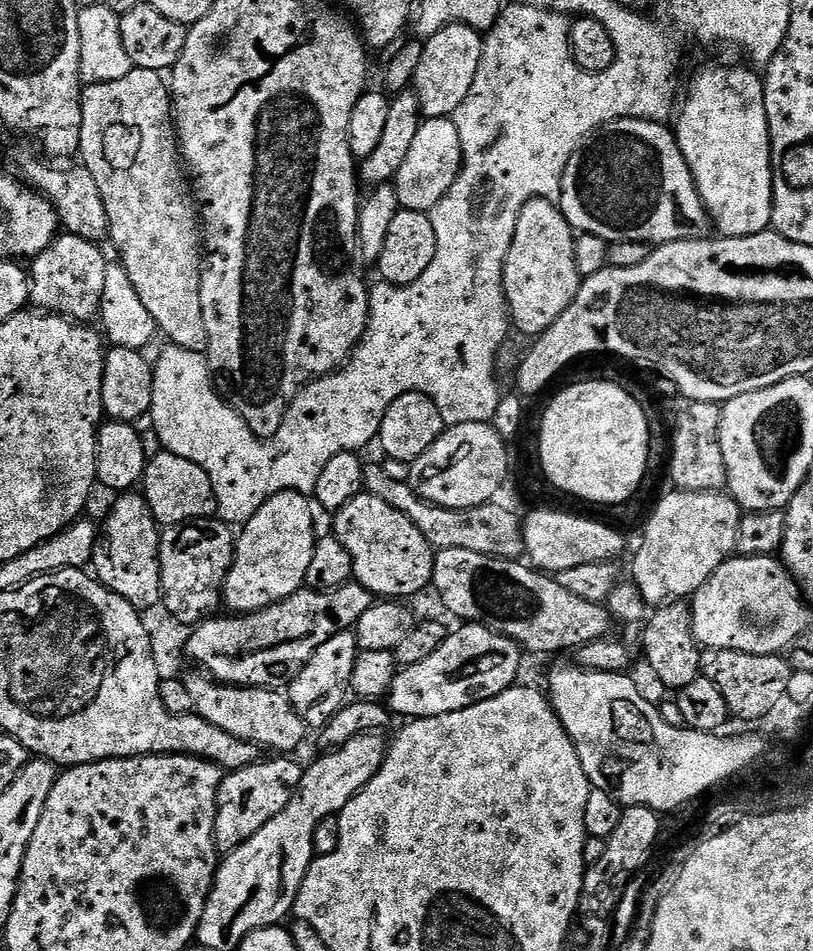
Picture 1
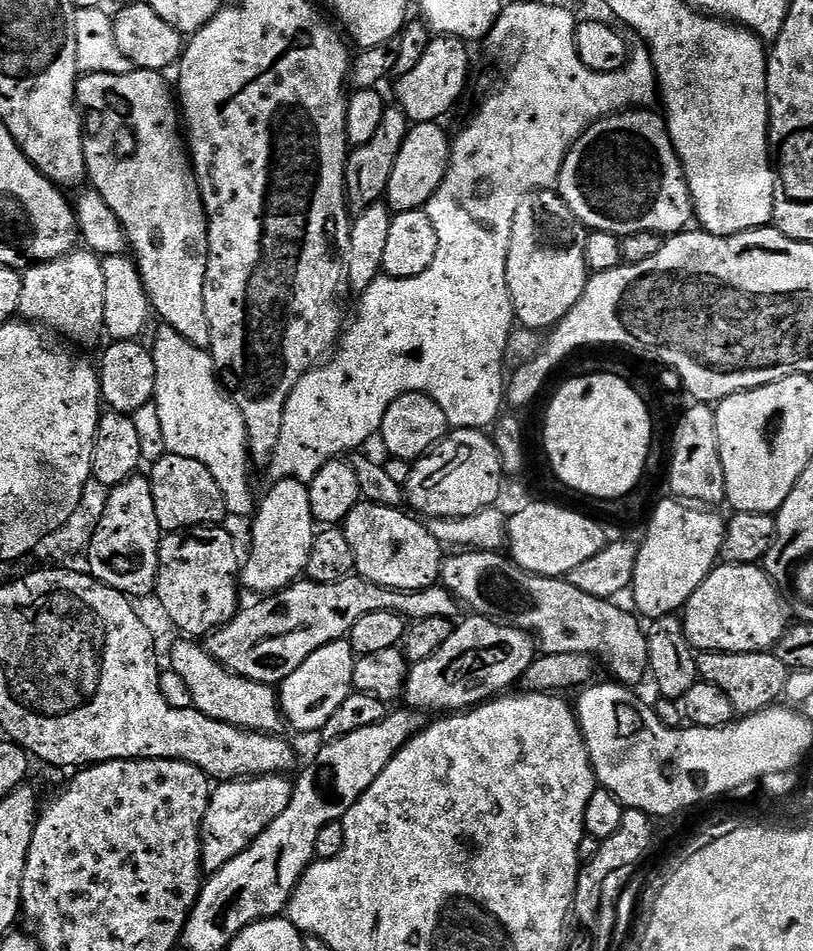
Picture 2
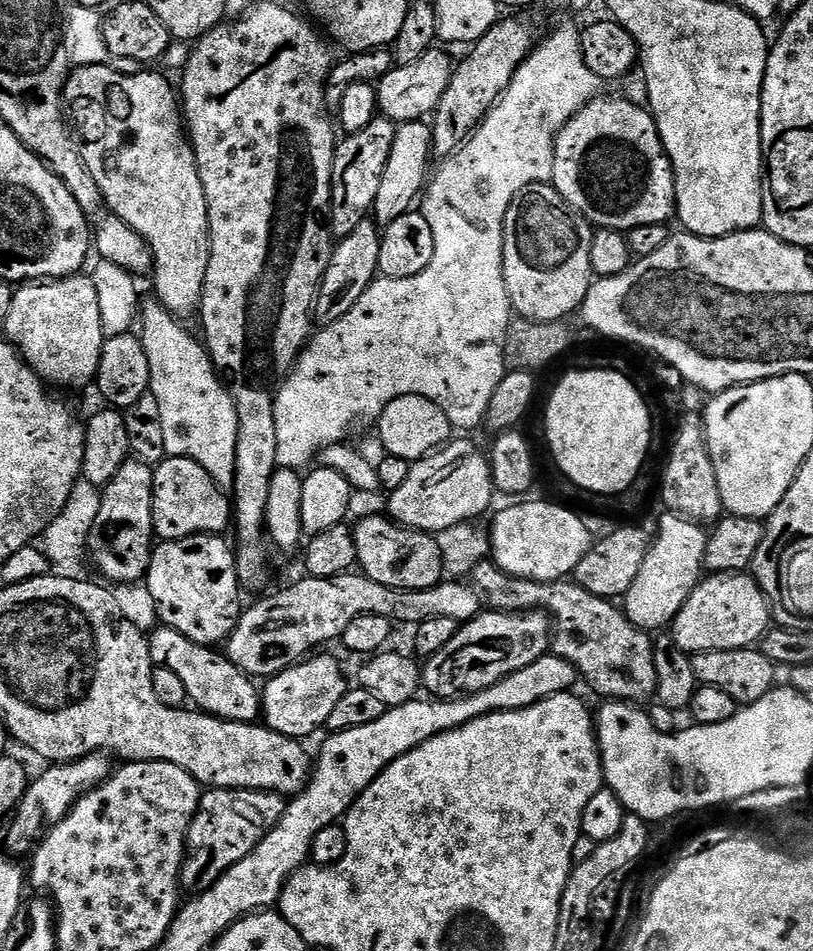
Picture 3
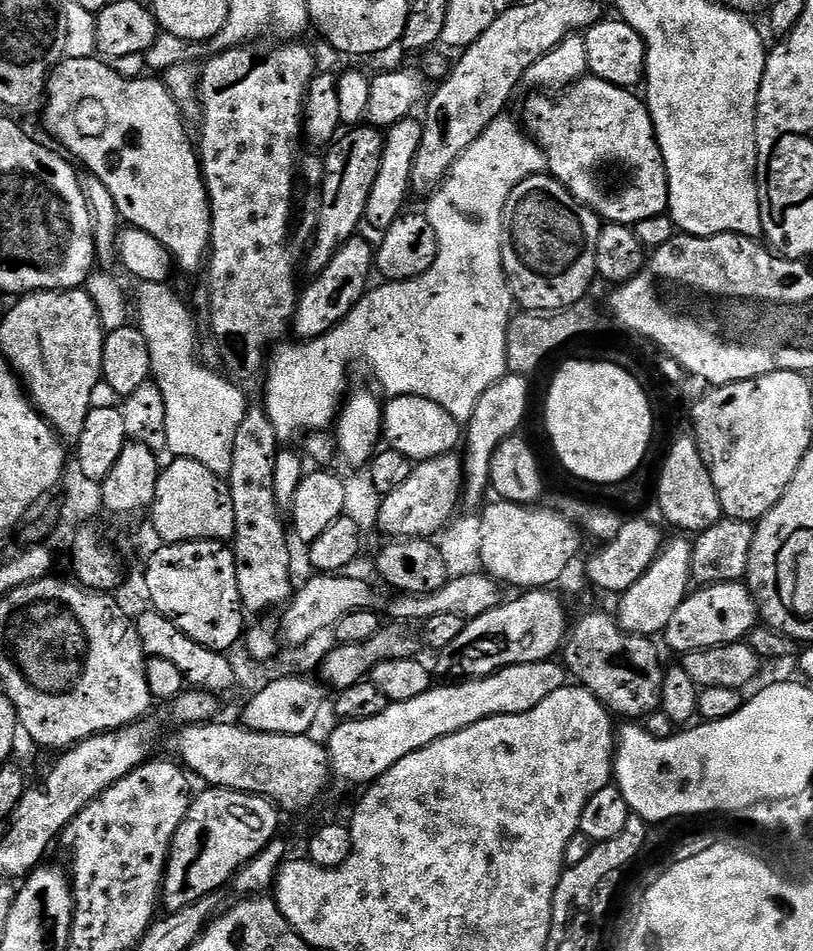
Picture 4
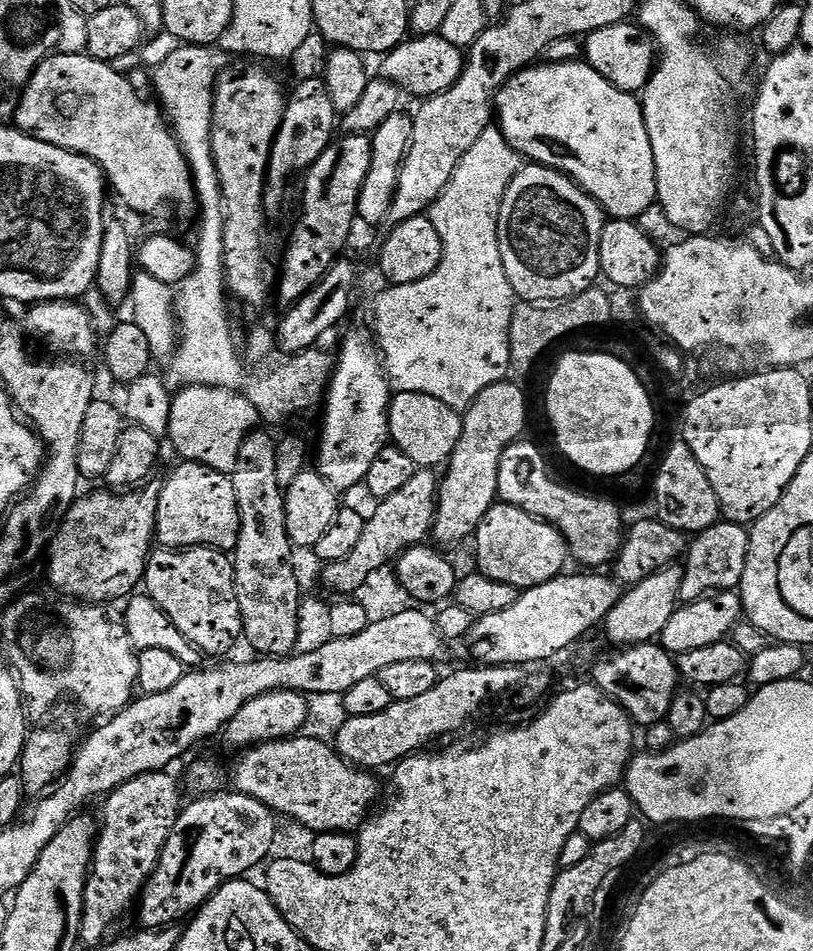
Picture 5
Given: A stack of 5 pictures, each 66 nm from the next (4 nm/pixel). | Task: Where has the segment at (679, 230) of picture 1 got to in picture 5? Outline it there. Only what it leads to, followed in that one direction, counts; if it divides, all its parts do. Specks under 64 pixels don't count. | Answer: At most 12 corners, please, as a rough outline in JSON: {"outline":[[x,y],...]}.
{"outline":[[579,59],[497,92],[512,151],[609,217],[657,203],[643,103]]}

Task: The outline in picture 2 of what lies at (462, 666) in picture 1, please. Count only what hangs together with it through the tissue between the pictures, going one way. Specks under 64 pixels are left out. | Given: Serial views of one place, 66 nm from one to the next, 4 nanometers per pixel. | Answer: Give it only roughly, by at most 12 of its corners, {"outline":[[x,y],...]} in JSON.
{"outline":[[475,614],[408,669],[405,701],[471,710],[519,681],[528,633]]}

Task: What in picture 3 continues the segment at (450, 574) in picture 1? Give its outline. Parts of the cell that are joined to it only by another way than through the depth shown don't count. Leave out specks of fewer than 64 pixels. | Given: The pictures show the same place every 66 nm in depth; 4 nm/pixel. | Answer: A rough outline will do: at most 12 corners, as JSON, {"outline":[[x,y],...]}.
{"outline":[[488,558],[489,609],[546,610],[551,655],[604,696],[655,697],[653,637],[568,578],[539,584]]}

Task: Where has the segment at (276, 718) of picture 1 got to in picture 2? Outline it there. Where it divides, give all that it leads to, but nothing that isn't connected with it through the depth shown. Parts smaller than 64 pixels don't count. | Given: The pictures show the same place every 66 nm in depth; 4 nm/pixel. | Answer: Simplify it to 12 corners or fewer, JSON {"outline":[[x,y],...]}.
{"outline":[[195,639],[171,646],[192,707],[247,732],[280,734],[277,689],[223,668]]}

